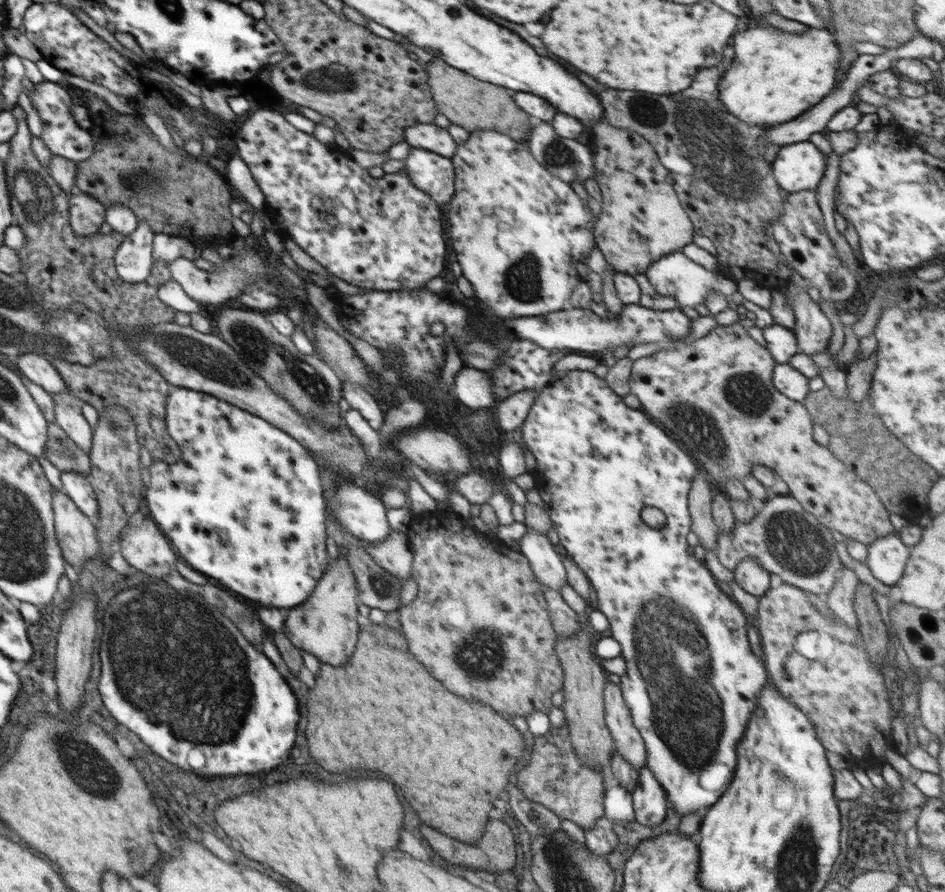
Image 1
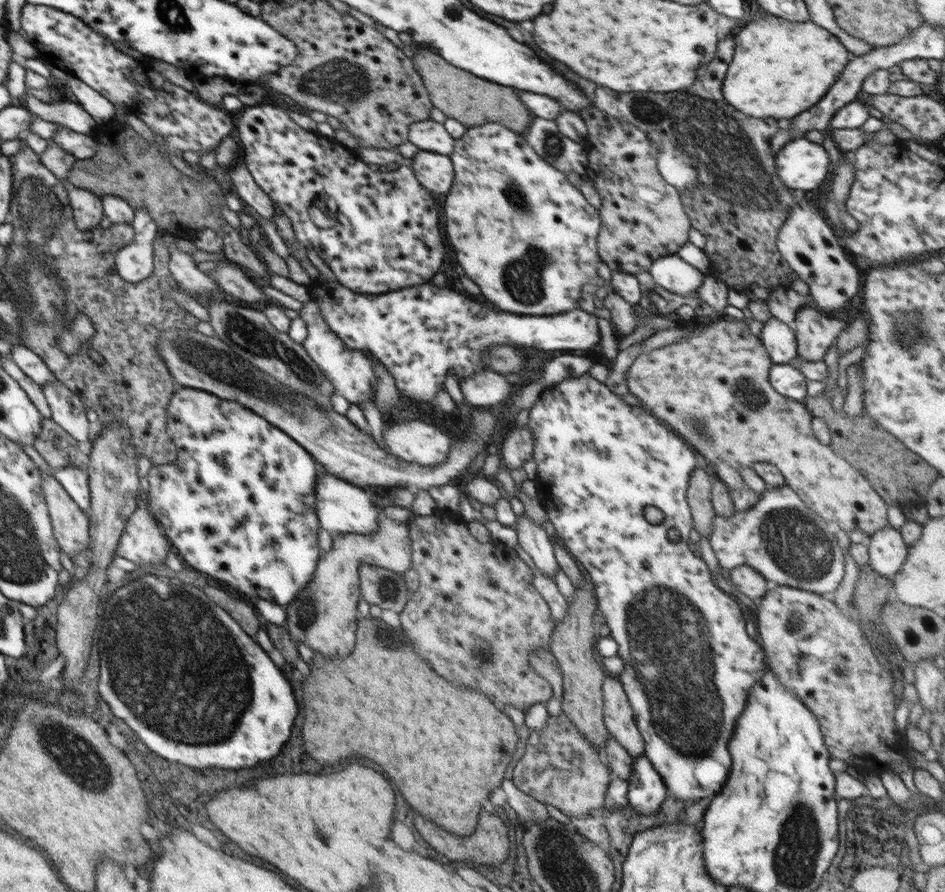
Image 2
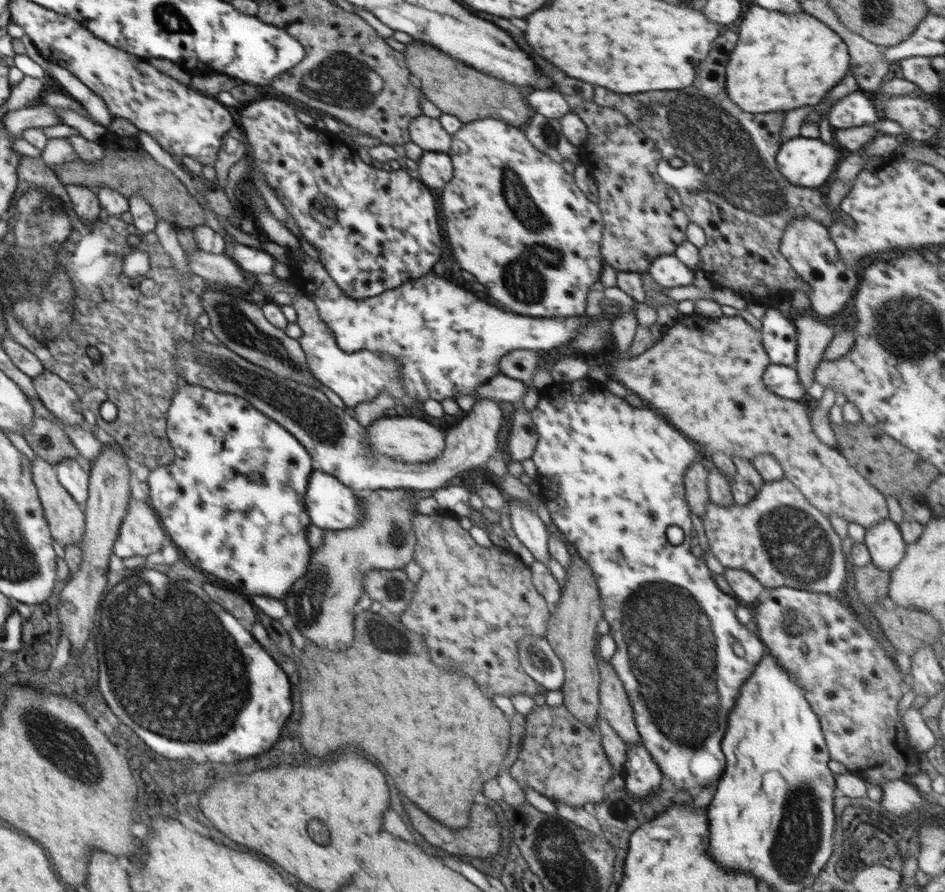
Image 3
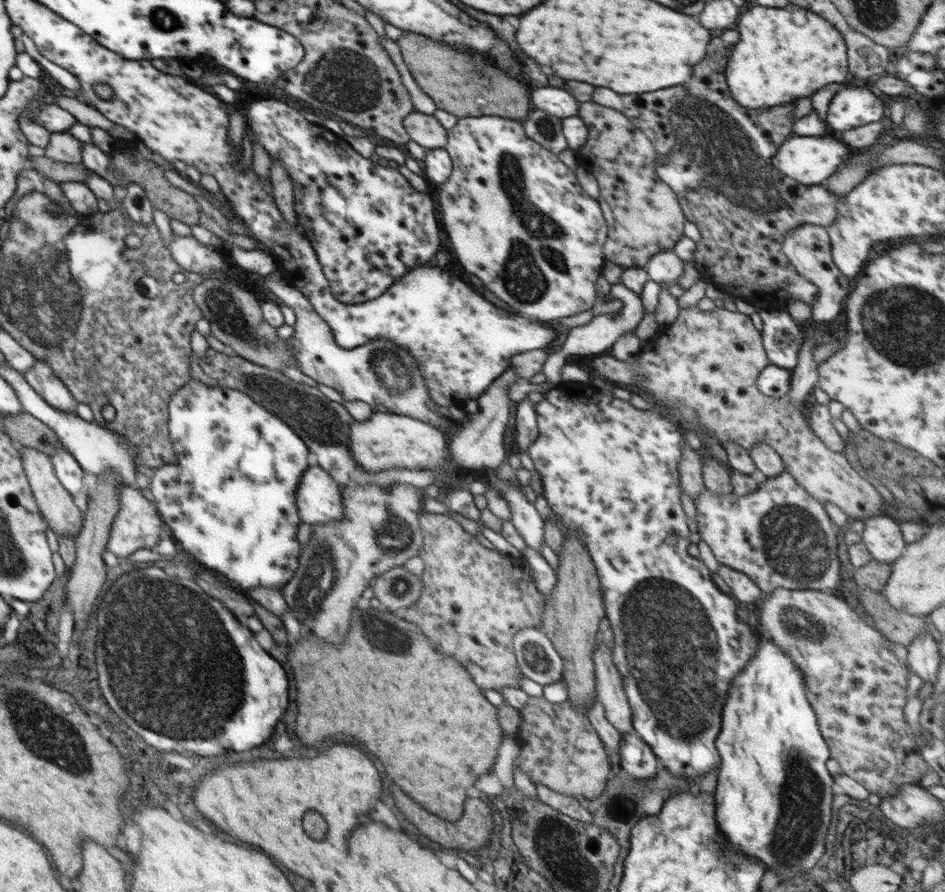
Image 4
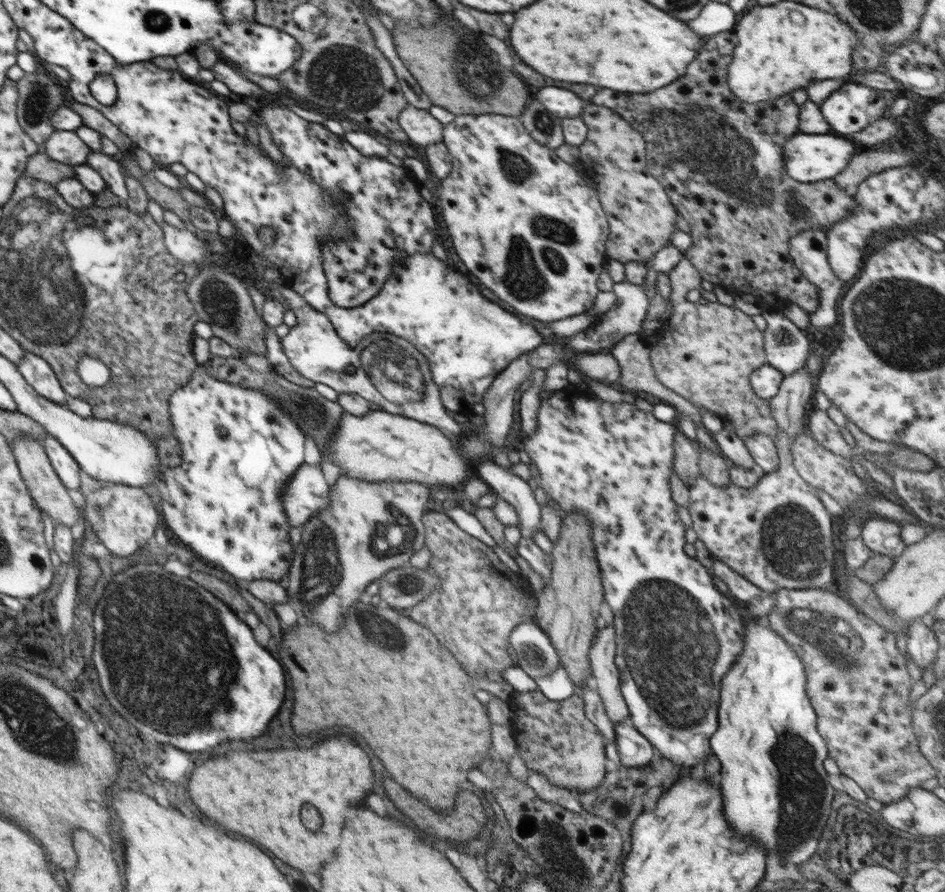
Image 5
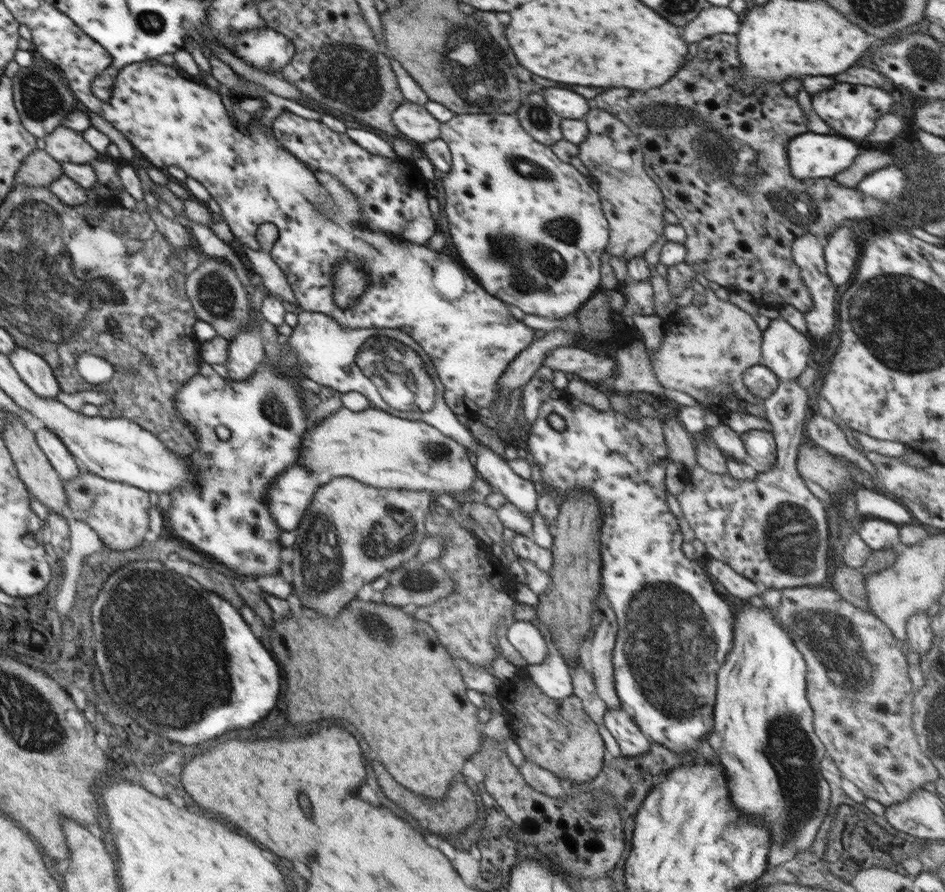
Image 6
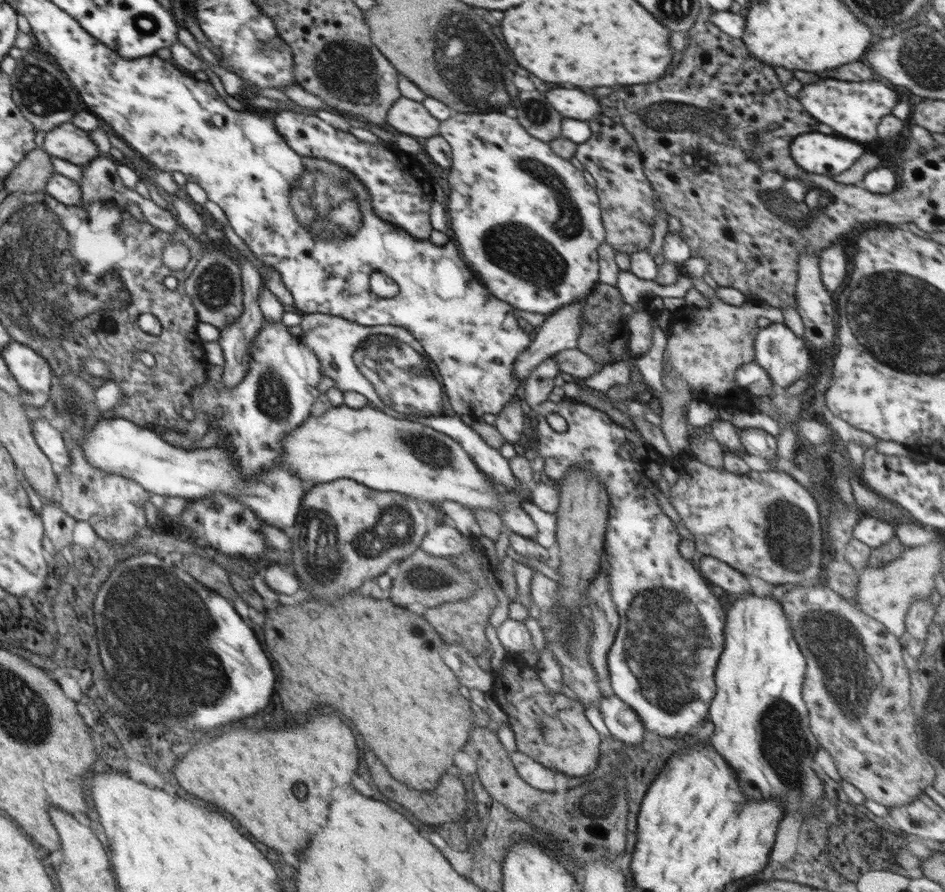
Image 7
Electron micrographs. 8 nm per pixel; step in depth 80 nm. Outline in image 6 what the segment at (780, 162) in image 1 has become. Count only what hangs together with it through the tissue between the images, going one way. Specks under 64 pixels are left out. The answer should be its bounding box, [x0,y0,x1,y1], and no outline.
[787,131,860,180]

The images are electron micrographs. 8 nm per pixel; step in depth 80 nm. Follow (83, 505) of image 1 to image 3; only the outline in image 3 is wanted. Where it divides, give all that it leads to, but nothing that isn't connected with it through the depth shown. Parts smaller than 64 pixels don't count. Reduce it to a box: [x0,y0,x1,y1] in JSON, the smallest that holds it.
[54,459,89,504]

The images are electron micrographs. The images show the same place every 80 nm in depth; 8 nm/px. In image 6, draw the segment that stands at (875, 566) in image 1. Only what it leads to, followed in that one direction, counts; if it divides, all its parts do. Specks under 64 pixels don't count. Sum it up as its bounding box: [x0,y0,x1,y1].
[854,519,900,550]

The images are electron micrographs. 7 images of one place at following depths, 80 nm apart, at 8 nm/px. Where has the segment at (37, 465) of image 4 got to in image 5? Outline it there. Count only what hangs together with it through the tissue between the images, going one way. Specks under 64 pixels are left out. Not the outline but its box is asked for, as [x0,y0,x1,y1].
[10,433,82,527]

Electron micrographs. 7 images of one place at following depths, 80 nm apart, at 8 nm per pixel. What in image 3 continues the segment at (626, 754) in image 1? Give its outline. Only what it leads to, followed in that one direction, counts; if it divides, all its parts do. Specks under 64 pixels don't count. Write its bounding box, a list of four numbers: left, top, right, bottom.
[596,654,641,746]

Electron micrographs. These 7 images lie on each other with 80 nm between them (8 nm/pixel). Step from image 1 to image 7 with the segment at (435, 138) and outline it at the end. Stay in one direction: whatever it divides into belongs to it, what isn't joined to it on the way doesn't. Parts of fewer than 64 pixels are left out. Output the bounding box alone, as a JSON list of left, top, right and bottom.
[387,96,440,141]

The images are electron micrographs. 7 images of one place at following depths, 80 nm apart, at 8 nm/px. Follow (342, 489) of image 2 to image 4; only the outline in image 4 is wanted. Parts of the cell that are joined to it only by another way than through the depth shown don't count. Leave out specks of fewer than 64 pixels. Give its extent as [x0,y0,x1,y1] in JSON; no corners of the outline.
[297,466,345,525]

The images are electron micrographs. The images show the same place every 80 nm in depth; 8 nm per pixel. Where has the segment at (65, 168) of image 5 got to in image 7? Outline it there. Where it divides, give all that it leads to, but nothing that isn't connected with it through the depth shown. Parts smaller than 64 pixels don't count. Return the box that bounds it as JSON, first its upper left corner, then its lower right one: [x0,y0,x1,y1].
[4,147,54,194]

